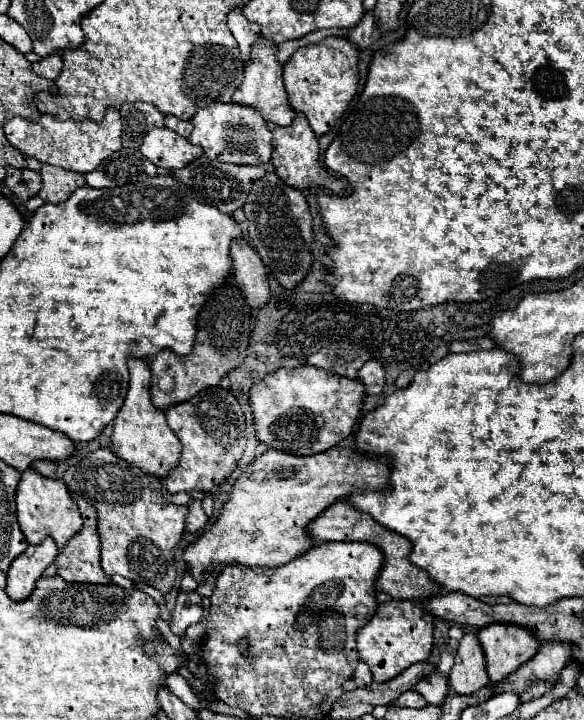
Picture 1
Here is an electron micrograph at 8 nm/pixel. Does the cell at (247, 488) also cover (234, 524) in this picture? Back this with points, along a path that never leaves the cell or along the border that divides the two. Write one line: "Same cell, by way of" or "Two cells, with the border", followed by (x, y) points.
Same cell, by way of (253, 492)

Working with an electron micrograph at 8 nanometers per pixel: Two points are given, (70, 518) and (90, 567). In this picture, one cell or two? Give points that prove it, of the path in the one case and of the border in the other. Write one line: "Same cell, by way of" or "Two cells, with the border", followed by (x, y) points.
Two cells, with the border (59, 549), (62, 549), (66, 542), (69, 542), (69, 539), (74, 537), (78, 530), (82, 529), (83, 520), (74, 499), (74, 494)

